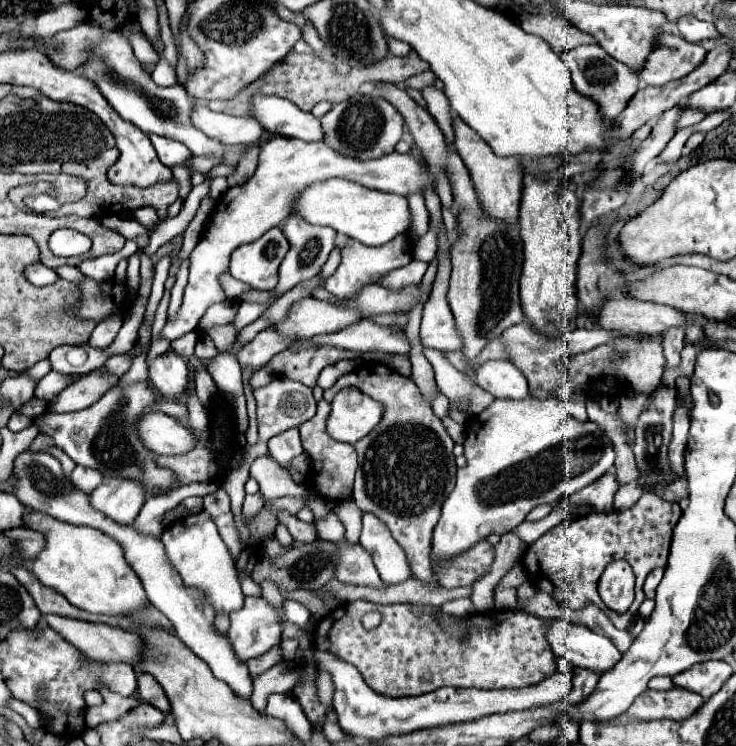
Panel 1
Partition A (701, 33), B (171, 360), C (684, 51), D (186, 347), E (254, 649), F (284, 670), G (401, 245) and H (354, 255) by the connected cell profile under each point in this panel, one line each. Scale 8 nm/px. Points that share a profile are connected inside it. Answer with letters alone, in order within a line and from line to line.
A
B
C
D
E
F
G H

